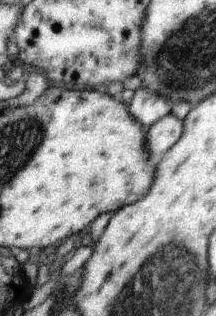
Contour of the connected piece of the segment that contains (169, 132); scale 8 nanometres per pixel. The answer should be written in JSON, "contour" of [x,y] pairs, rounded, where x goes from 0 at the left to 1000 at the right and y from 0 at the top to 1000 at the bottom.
{"contour":[[[801,358],[736,373],[699,405],[681,411],[681,481],[699,487],[722,522],[755,491],[843,427],[847,383]]]}

